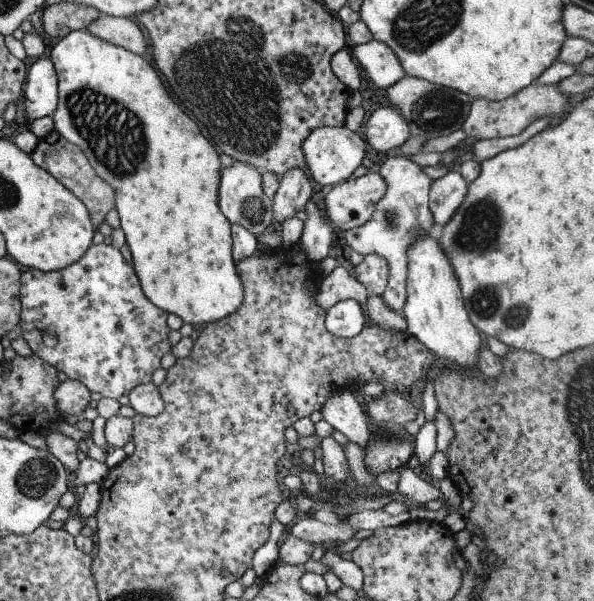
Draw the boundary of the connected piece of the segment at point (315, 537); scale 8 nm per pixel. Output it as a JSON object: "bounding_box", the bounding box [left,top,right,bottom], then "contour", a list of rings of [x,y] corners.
{"bounding_box":[290,517,356,545],"contour":[[[307,517],[300,520],[300,522],[296,522],[290,528],[290,535],[304,540],[304,542],[311,542],[313,545],[318,545],[327,541],[336,542],[336,540],[344,543],[356,531],[345,523],[334,526]]]}

